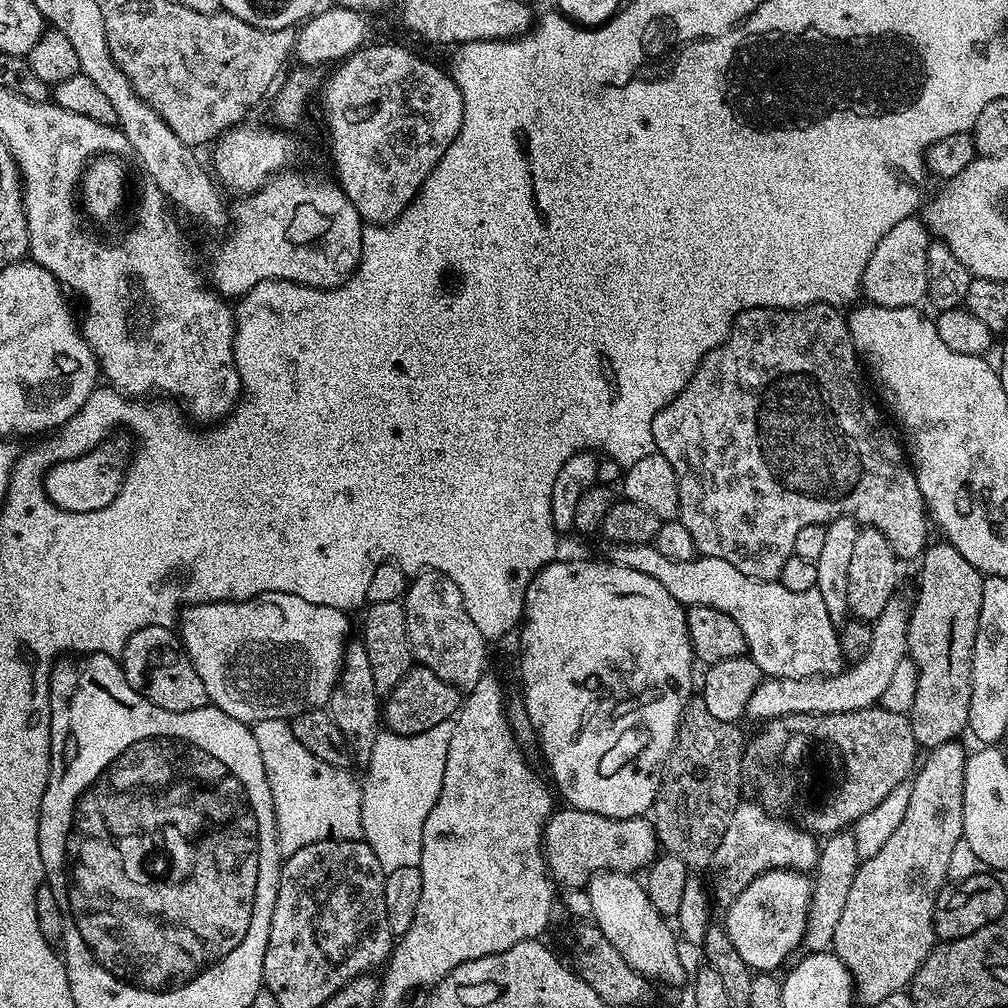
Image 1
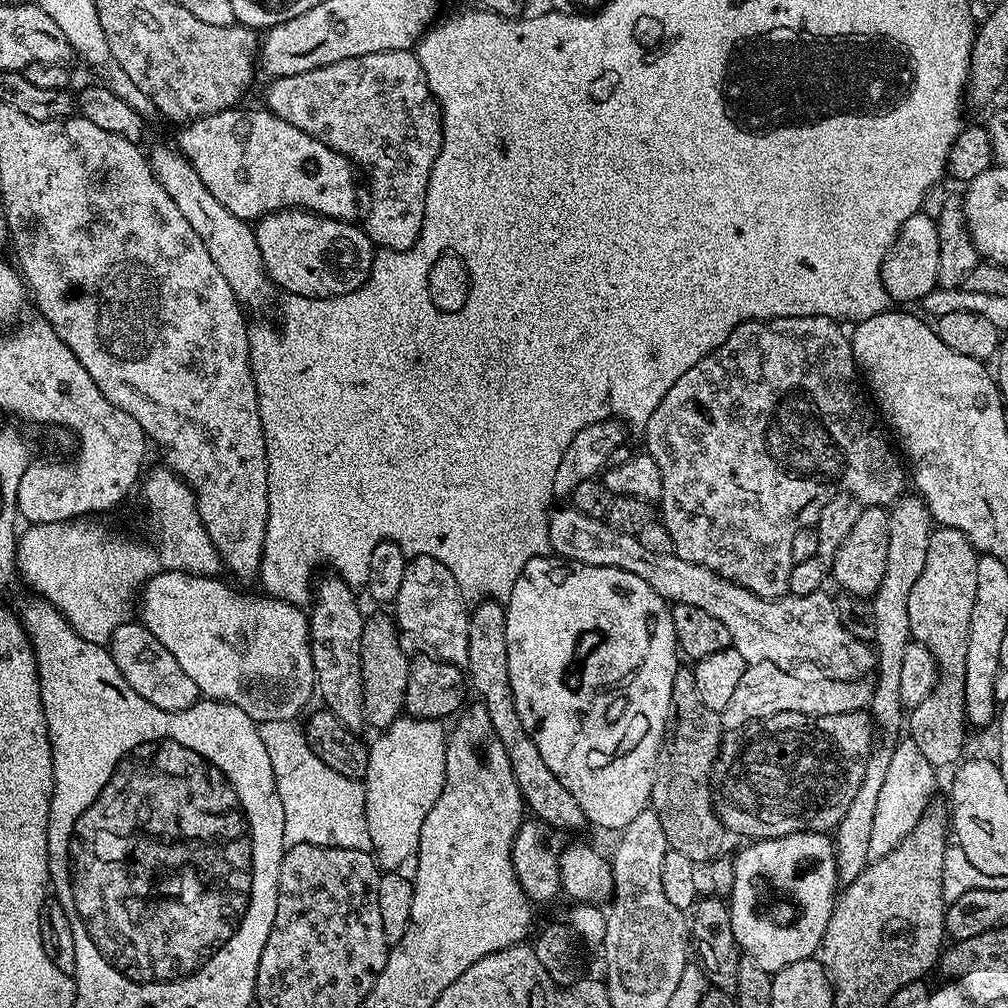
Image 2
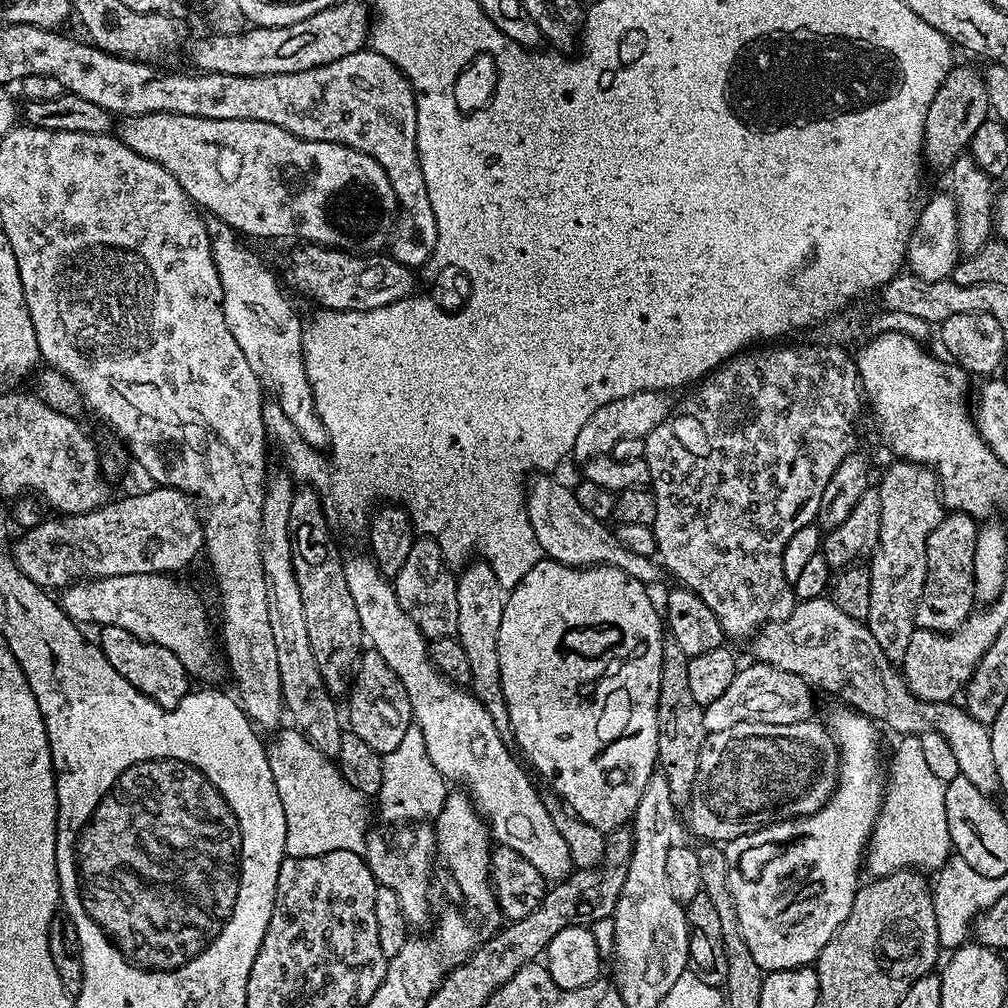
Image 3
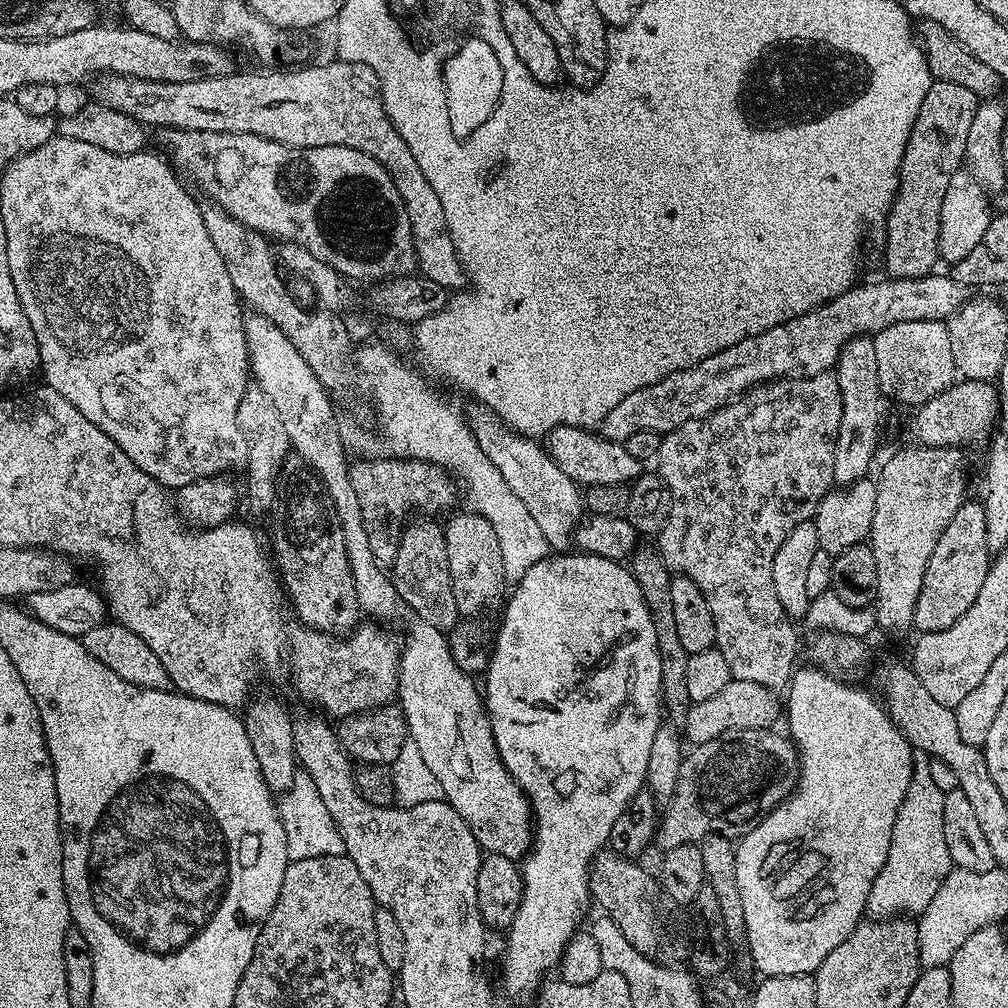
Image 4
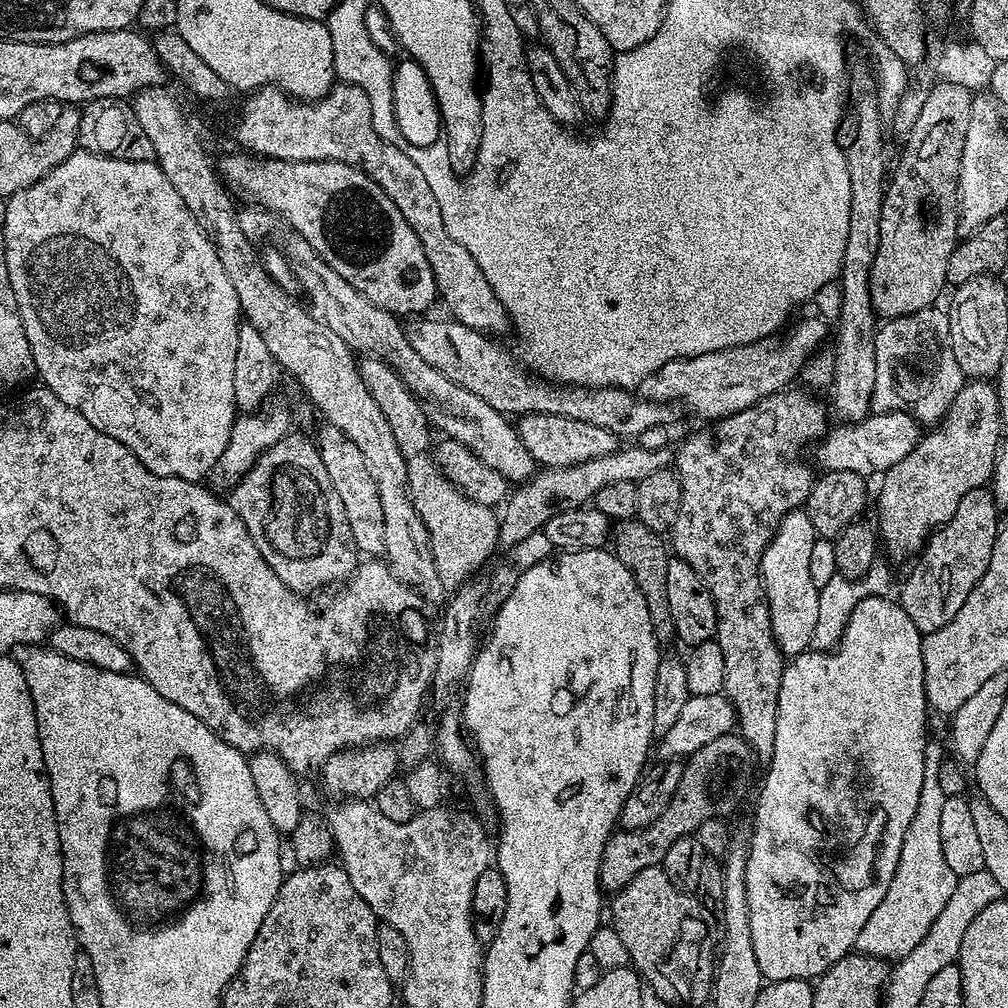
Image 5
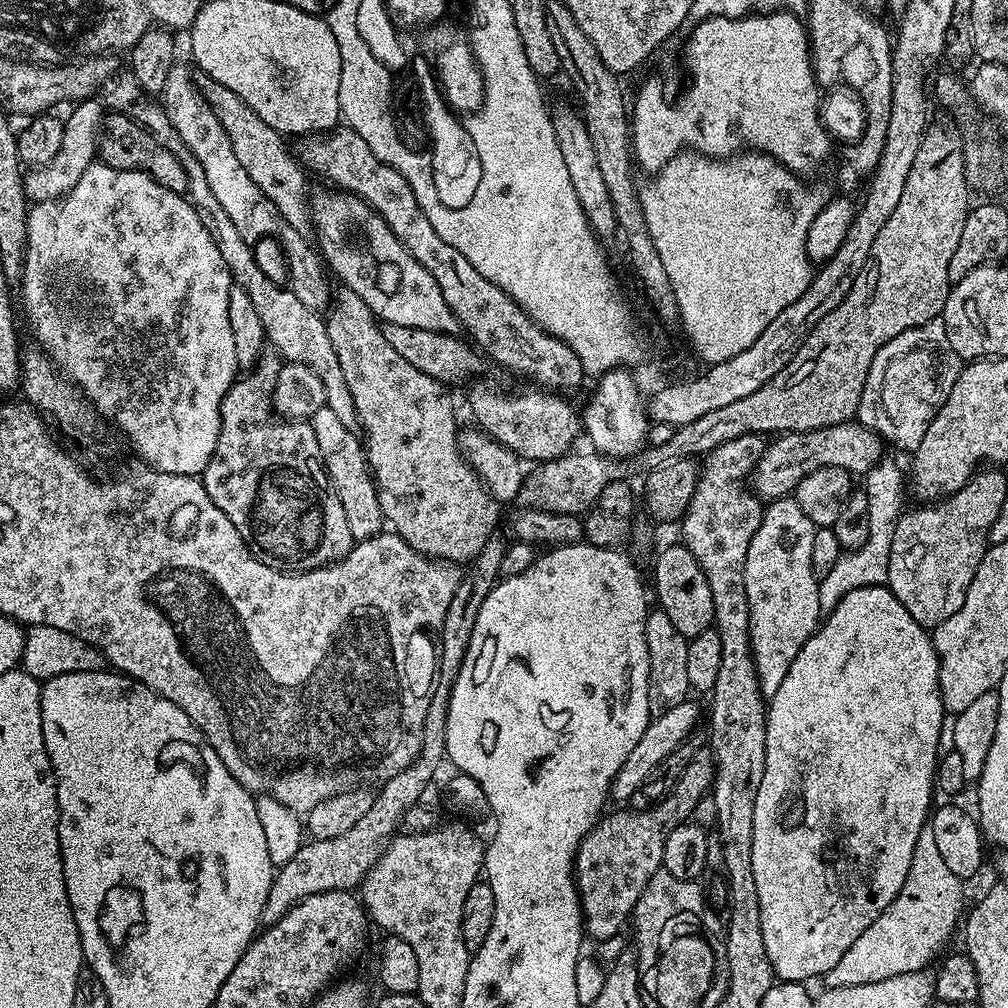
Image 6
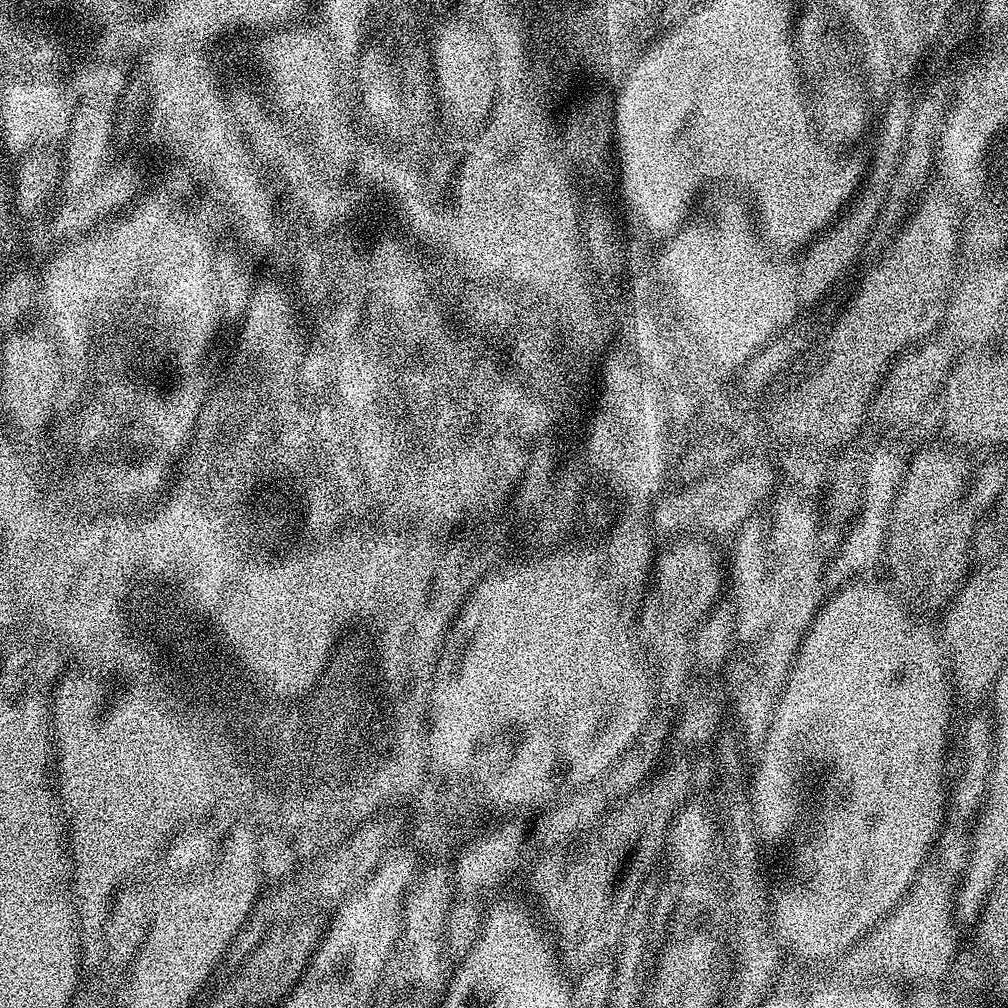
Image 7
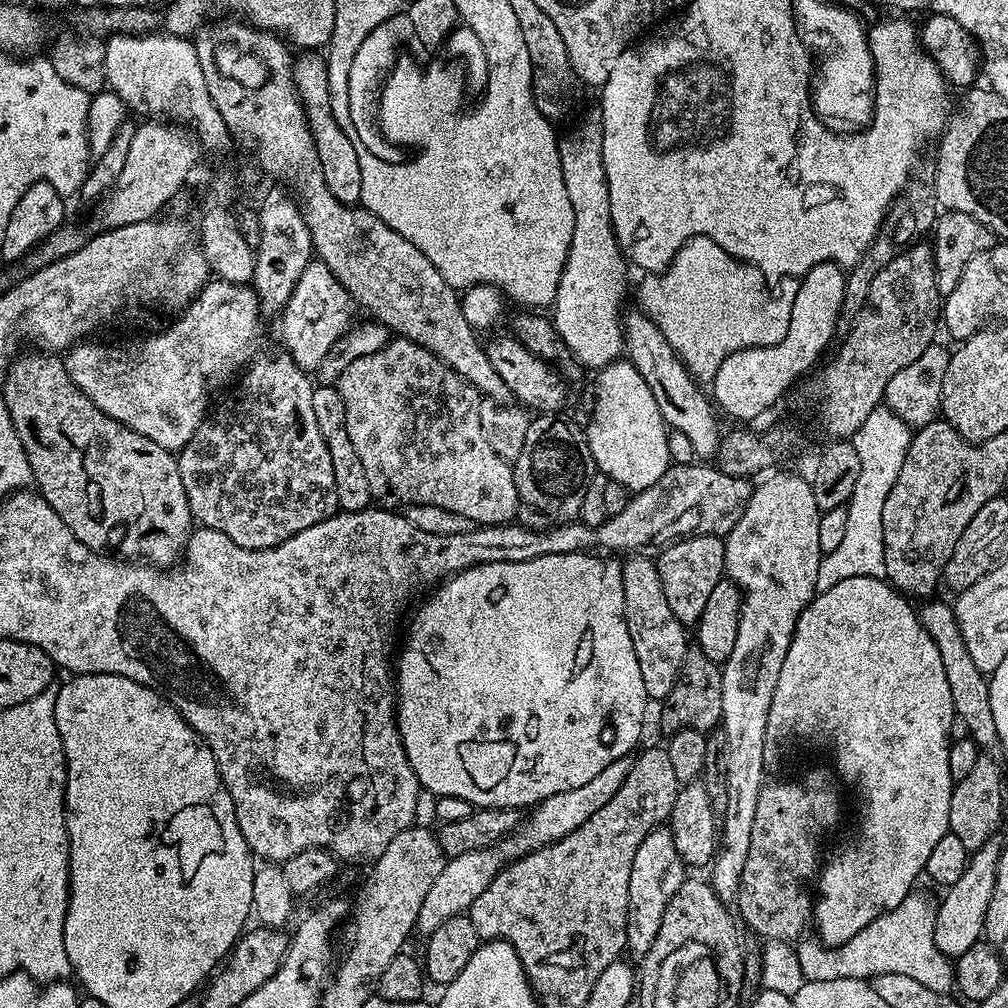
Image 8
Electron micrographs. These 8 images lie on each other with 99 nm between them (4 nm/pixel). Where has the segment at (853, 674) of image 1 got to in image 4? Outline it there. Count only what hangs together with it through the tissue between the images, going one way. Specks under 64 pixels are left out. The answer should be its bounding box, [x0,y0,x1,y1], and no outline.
[682,681,782,746]

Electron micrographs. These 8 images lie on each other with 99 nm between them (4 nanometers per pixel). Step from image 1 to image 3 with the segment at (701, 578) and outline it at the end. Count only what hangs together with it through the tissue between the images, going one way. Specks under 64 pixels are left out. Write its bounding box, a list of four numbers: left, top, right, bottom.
[526,474,1000,794]

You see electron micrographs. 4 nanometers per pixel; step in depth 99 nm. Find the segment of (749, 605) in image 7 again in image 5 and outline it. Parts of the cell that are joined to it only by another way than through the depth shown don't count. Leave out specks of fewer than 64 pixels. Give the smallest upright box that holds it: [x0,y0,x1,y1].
[760,510,820,658]

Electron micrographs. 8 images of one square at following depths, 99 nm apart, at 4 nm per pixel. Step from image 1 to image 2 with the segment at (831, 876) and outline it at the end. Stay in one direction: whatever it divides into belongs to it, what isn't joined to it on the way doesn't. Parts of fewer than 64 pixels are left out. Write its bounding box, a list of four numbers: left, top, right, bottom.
[833,494,934,885]

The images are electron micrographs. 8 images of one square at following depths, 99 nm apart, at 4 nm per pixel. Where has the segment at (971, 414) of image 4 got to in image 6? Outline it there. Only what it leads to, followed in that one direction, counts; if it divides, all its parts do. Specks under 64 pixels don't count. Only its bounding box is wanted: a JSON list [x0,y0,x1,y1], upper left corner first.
[750,422,886,501]

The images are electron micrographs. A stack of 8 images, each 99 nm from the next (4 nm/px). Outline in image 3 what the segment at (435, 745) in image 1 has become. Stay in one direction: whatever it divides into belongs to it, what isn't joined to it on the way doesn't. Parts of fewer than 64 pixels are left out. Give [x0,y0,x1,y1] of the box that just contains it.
[378,726,450,826]

